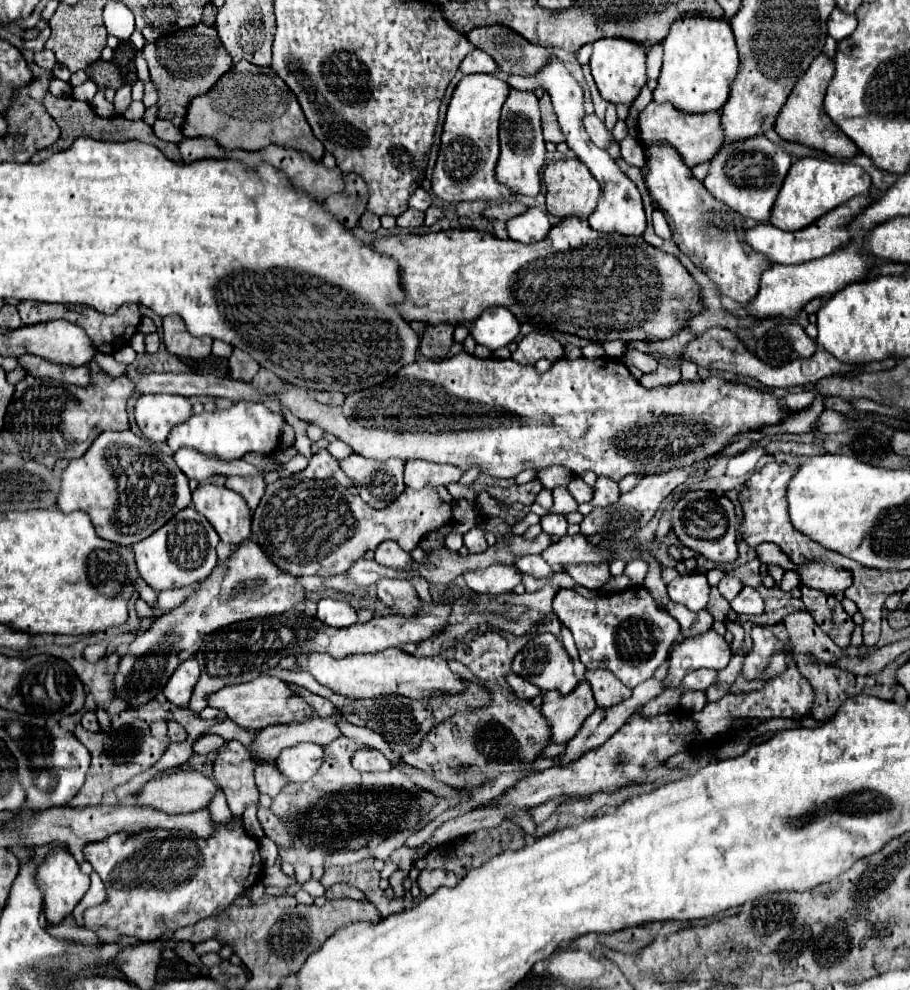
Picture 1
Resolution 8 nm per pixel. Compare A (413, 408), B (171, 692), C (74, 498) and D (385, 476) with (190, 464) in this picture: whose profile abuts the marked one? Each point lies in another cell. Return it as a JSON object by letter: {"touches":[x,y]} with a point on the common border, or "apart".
{"A":"apart","B":"apart","C":{"touches":[178,467]},"D":"apart"}

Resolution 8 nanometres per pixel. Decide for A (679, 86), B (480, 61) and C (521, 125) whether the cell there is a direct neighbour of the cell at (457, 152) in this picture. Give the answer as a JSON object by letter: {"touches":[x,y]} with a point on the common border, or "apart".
{"A":"apart","B":{"touches":[479,73]},"C":{"touches":[499,148]}}

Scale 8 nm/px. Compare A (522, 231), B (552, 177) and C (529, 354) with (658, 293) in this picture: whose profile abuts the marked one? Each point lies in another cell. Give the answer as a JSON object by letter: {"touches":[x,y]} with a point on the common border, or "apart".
{"A":{"touches":[532,241]},"B":{"touches":[575,217]},"C":{"touches":[542,331]}}

